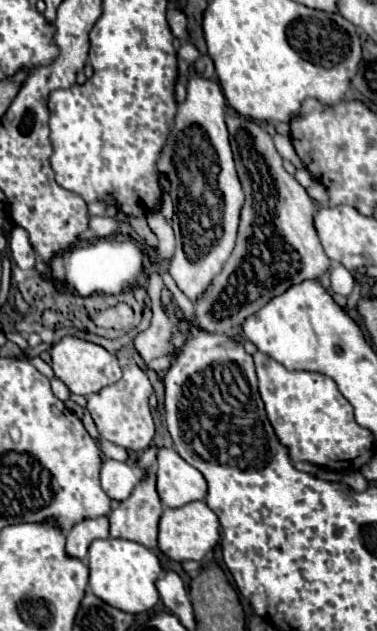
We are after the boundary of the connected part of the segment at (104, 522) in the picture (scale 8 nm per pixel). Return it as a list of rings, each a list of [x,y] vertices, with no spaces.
[[[84,519],[72,527],[72,531],[66,535],[66,553],[68,557],[86,559],[88,545],[94,539],[106,539],[108,537],[108,519]]]

